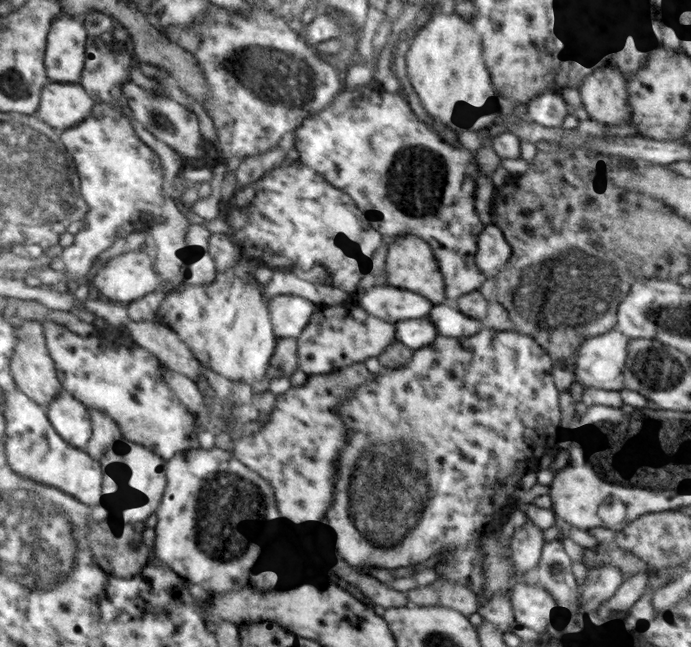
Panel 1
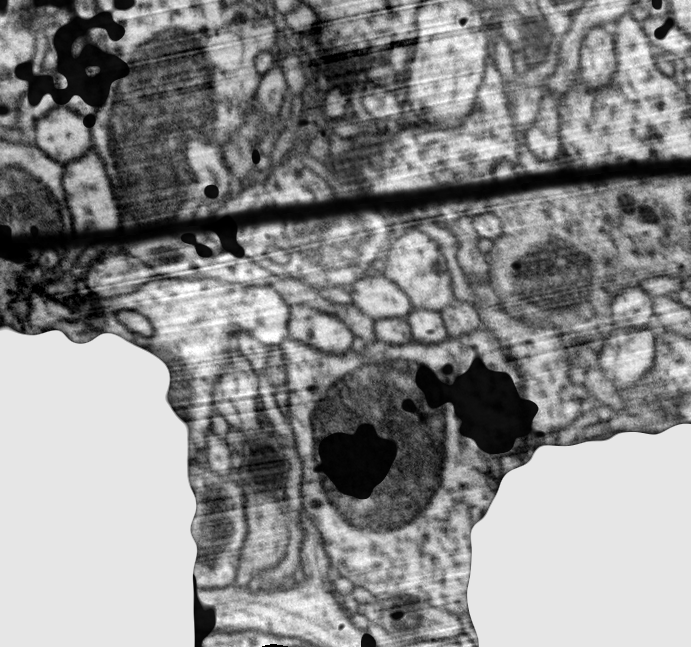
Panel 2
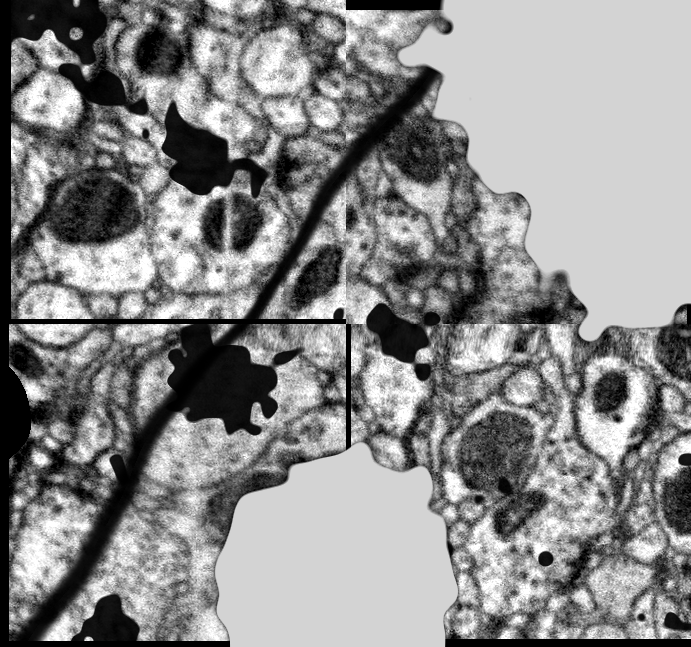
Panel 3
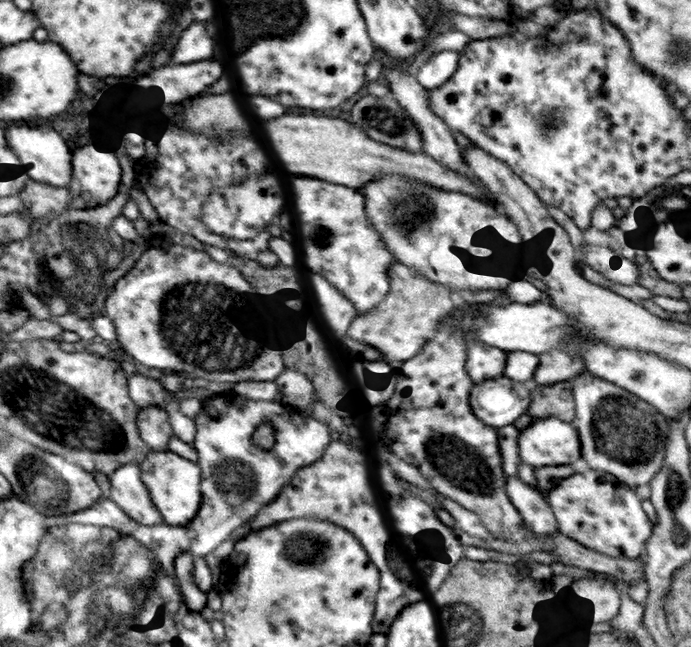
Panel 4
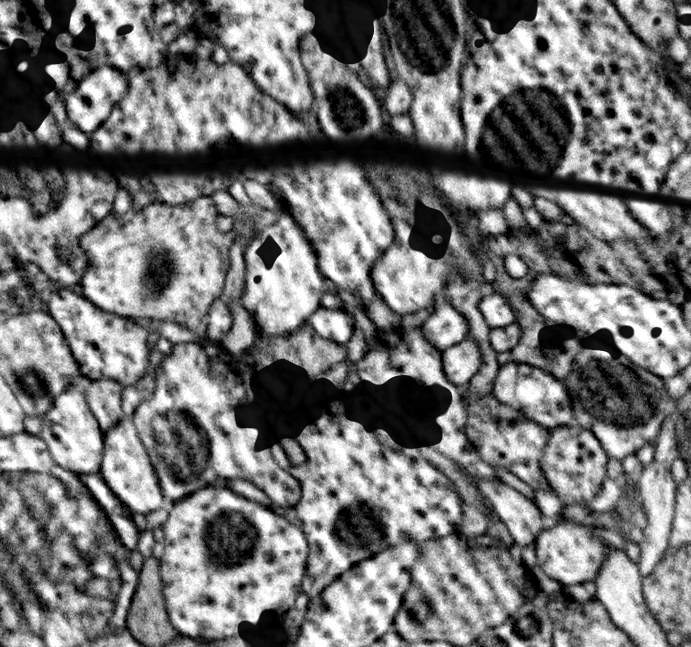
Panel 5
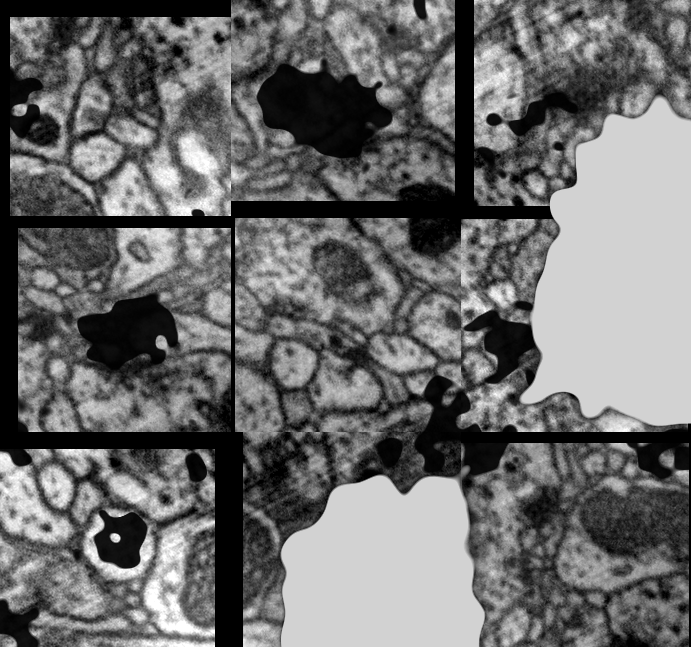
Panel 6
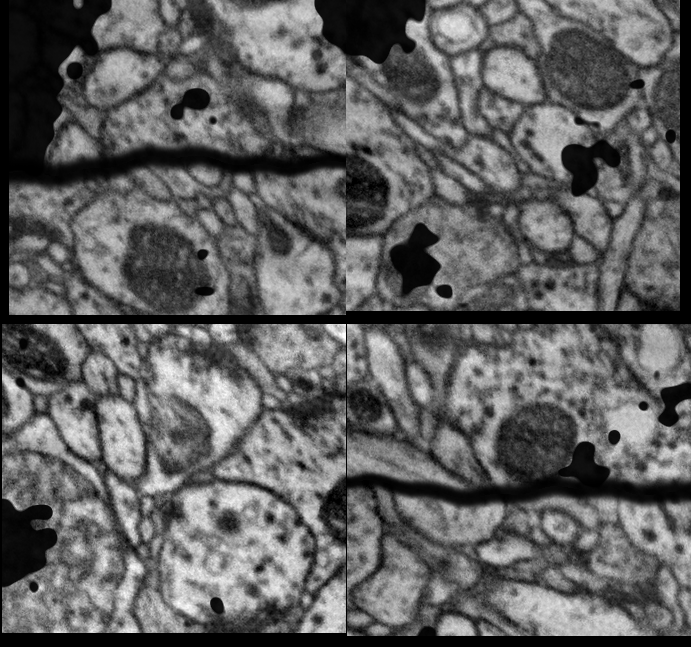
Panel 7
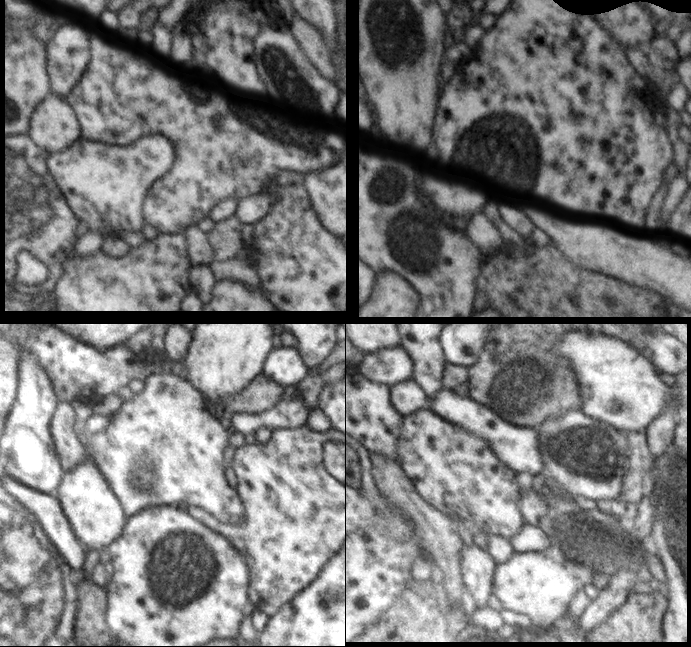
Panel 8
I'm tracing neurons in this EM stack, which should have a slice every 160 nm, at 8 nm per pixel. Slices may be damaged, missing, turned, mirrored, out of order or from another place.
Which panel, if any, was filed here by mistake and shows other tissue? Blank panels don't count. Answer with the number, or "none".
3

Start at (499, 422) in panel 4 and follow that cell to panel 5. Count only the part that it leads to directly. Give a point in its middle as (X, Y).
(461, 364)

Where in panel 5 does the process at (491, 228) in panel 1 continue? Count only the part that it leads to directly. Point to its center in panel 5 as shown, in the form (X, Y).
(496, 306)

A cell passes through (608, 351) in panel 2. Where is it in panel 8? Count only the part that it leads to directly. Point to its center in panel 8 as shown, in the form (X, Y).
(519, 446)

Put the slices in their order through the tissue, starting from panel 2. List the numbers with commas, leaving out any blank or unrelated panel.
2, 6, 1, 8, 5, 7, 4

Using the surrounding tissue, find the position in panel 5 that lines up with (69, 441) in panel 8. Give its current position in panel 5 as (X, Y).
(112, 418)

